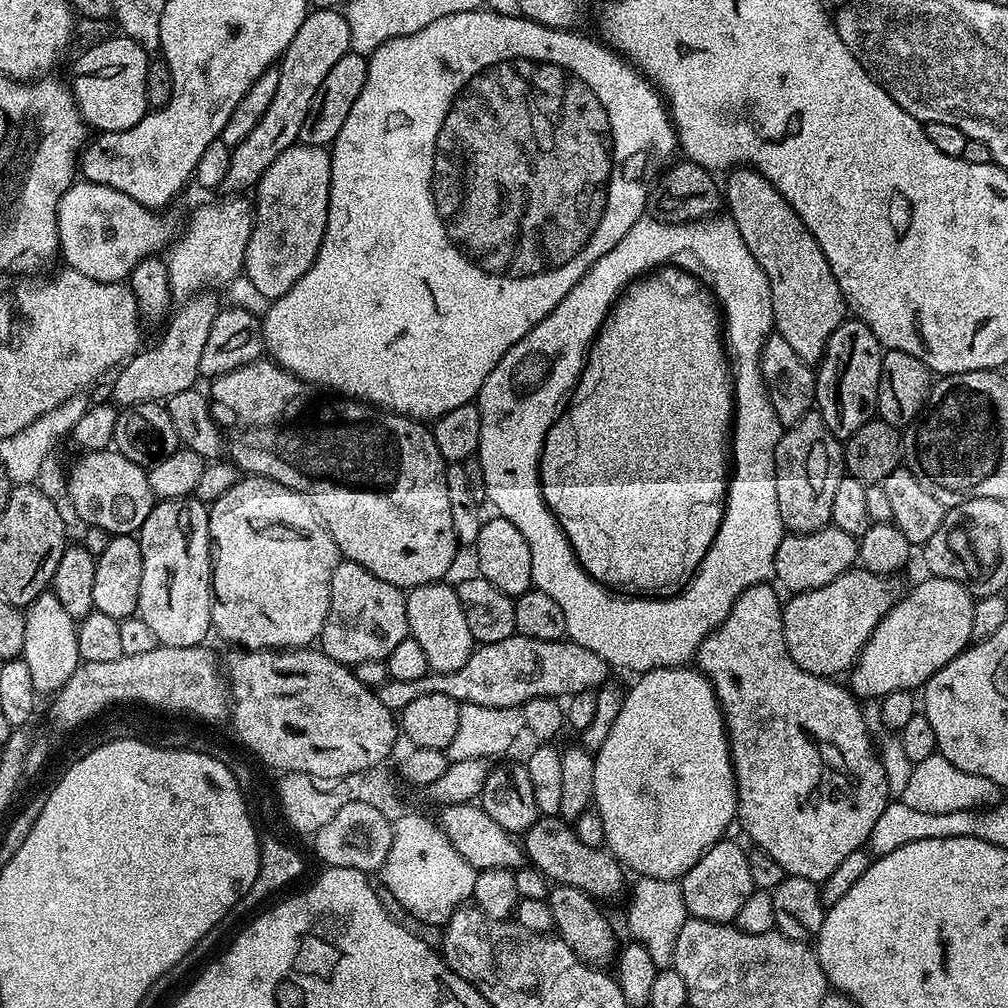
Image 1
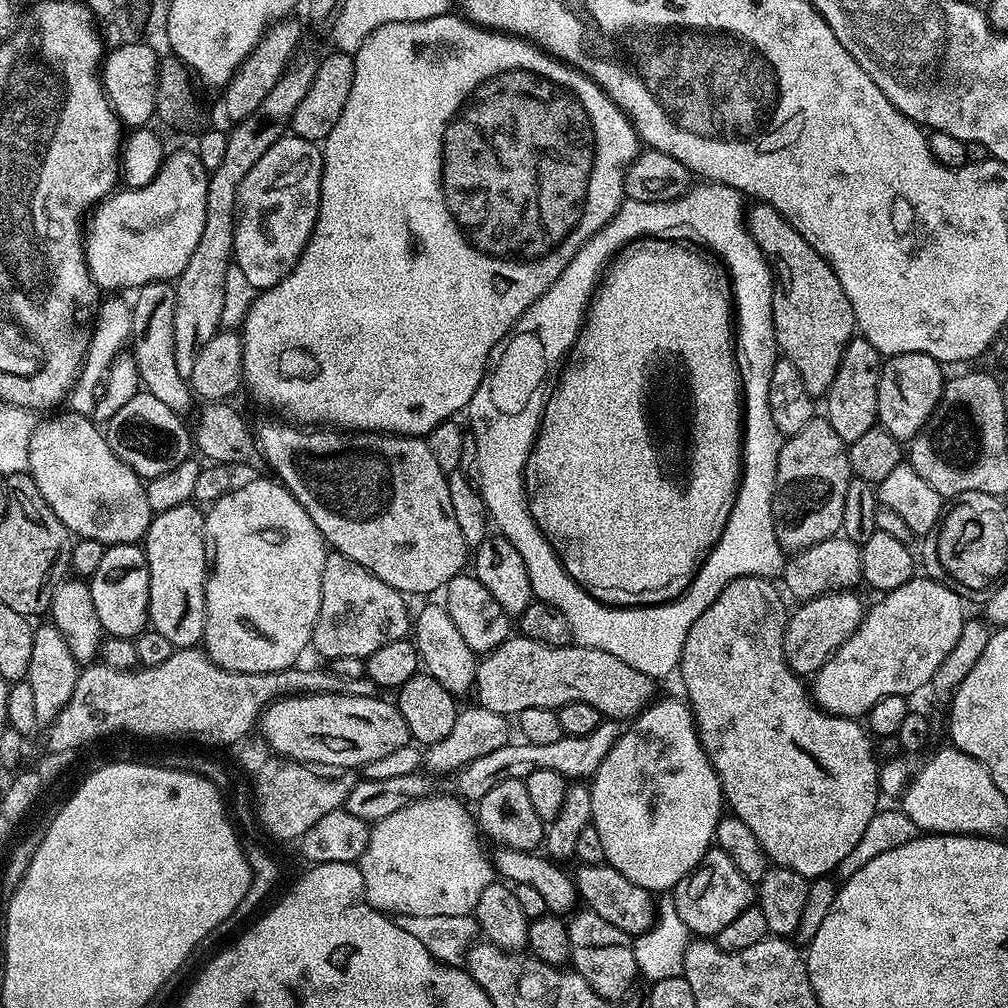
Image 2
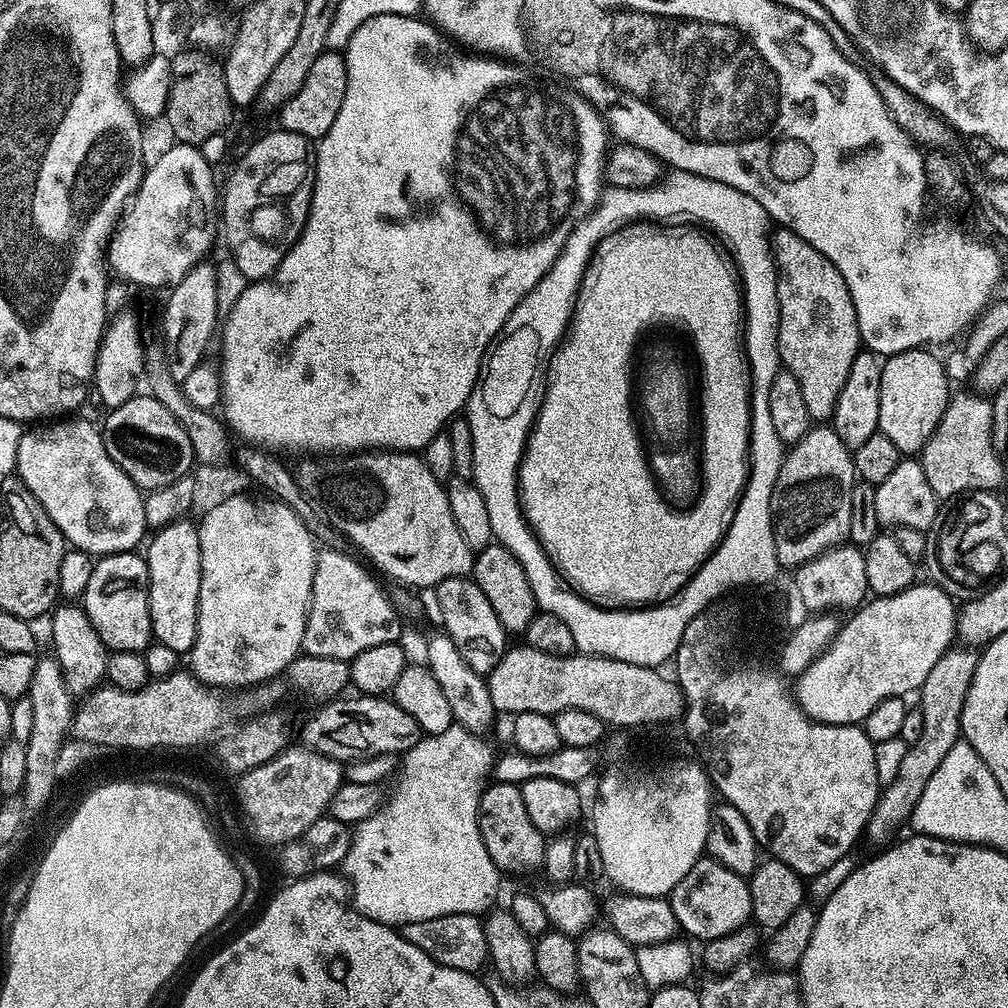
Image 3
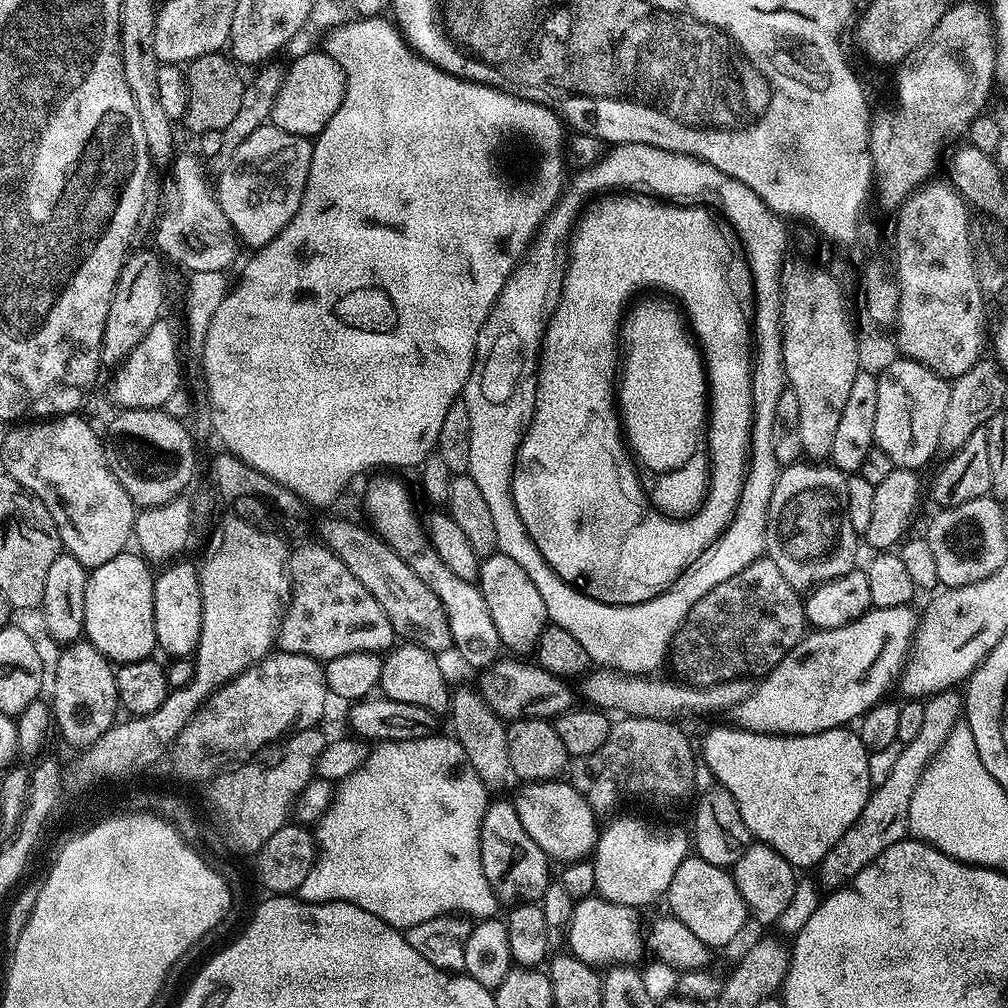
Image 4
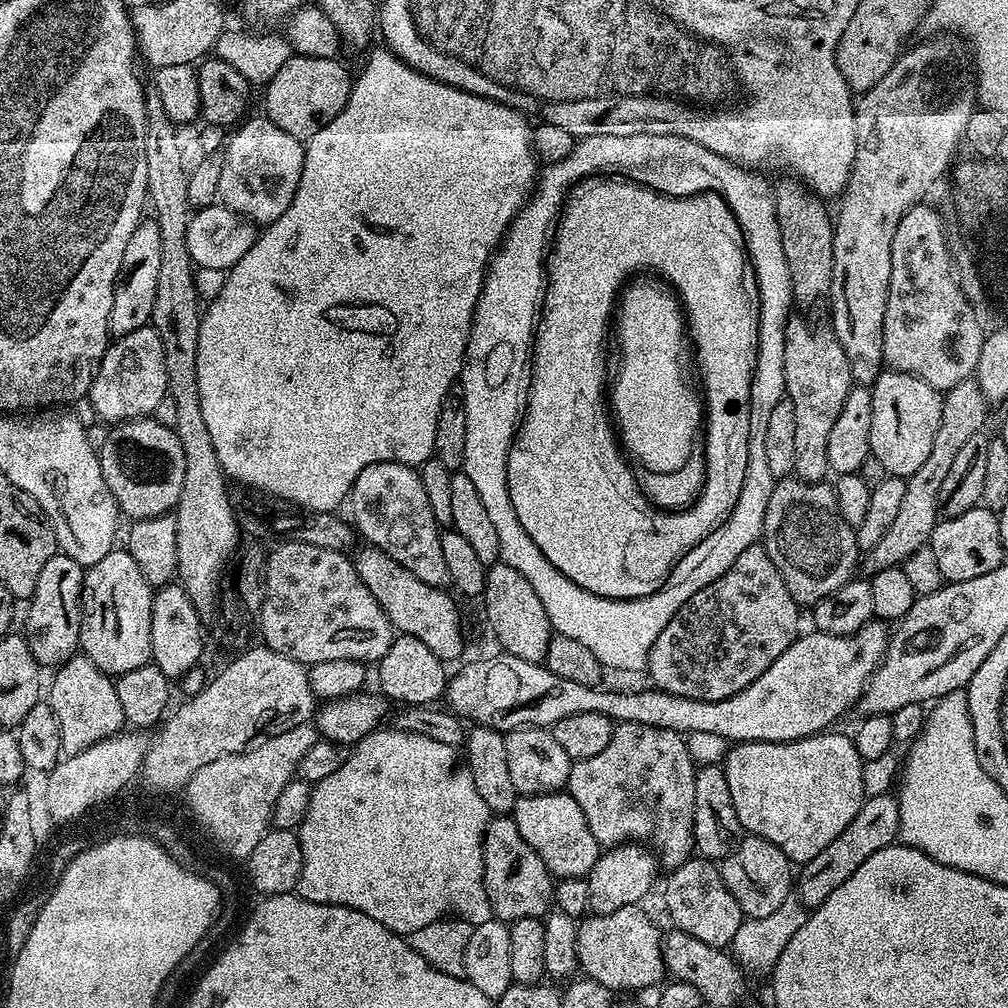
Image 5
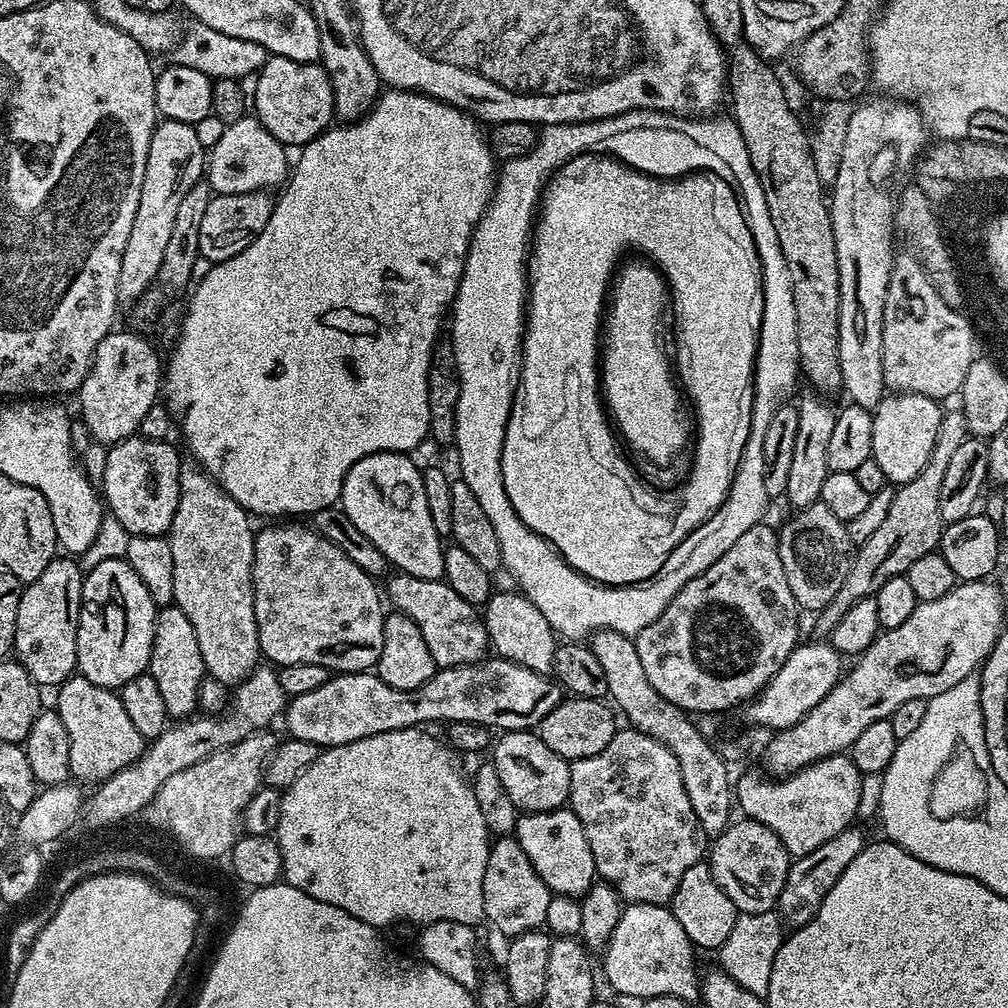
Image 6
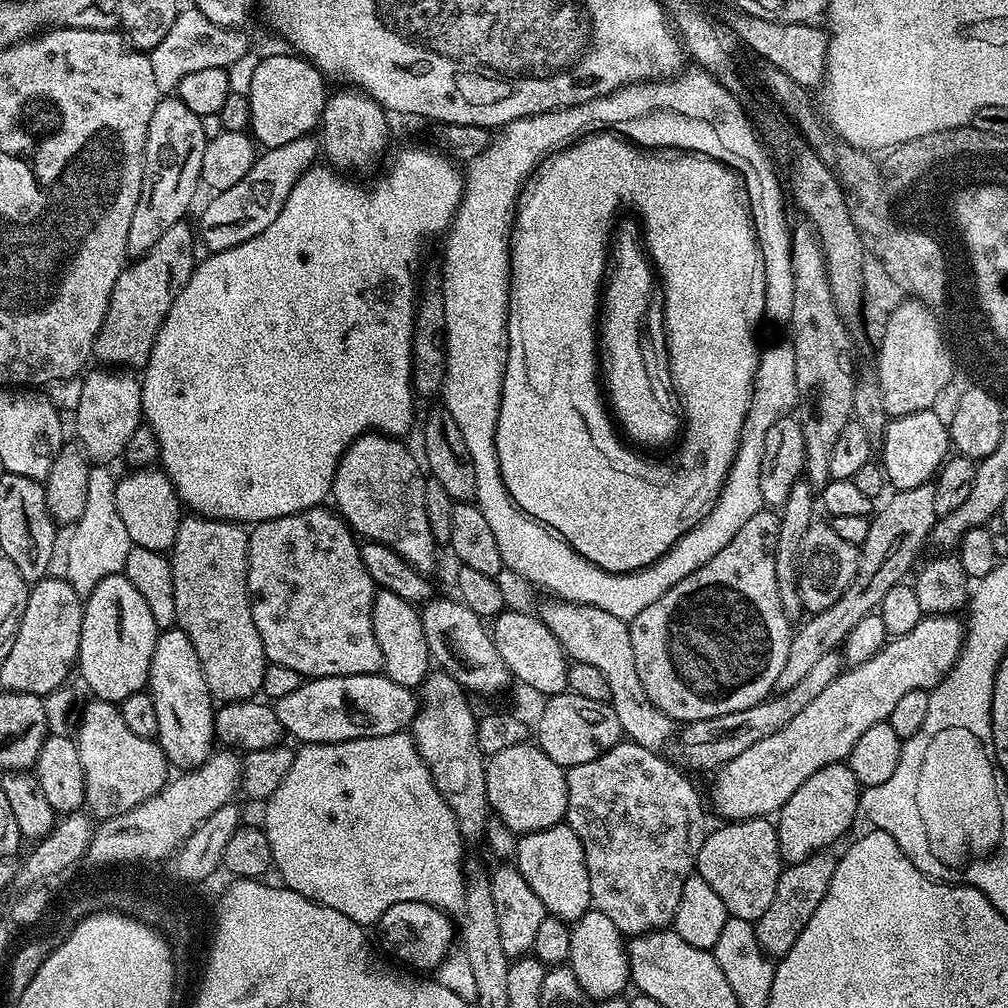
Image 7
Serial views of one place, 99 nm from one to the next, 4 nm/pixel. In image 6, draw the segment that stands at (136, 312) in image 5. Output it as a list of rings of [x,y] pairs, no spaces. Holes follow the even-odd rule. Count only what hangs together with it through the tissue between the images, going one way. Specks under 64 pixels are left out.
[[[161,119],[150,138],[146,174],[142,178],[142,194],[138,198],[138,214],[134,214],[134,226],[130,226],[126,250],[122,250],[122,270],[118,274],[116,295],[121,305],[135,305],[157,283],[170,234],[174,234],[178,205],[195,184],[201,183],[205,172],[206,149],[202,142],[198,142],[195,124]]]

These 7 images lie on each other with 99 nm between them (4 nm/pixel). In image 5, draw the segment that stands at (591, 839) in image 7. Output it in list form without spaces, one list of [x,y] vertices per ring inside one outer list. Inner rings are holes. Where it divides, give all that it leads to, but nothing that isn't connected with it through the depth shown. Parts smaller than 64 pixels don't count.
[[[617,723],[612,729],[610,746],[606,750],[594,754],[594,758],[582,758],[573,763],[566,791],[572,795],[574,802],[582,806],[582,814],[586,814],[586,826],[590,826],[590,834],[602,846],[621,846],[629,842],[643,842],[658,857],[658,864],[661,869],[671,870],[682,866],[693,855],[694,845],[692,843],[692,819],[694,818],[694,782],[698,771],[697,765],[692,765],[692,752],[683,735],[674,730],[662,730],[658,726],[646,726],[645,724],[621,724]]]

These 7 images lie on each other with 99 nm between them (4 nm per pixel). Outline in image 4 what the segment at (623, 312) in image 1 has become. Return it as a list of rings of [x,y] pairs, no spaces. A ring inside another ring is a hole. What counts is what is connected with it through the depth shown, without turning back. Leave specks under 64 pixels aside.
[[[612,194],[601,199],[598,203],[600,202],[601,204],[590,209],[588,213],[586,213],[587,211],[583,213],[570,236],[570,251],[564,273],[562,294],[556,307],[556,313],[548,320],[548,328],[544,331],[544,344],[540,348],[540,362],[536,369],[536,408],[532,411],[532,420],[528,423],[524,440],[516,452],[516,465],[512,475],[512,493],[514,494],[514,506],[518,506],[518,514],[526,526],[534,546],[538,546],[540,555],[545,558],[545,562],[563,580],[579,589],[583,594],[594,597],[595,600],[602,601],[604,604],[641,604],[663,594],[688,569],[690,562],[694,562],[698,558],[698,554],[702,554],[702,550],[706,550],[724,533],[726,526],[734,518],[734,510],[738,506],[738,498],[742,494],[744,476],[748,472],[748,453],[752,438],[752,366],[754,363],[754,332],[750,327],[754,320],[752,271],[748,265],[748,258],[744,255],[744,248],[737,240],[732,227],[717,219],[707,207],[677,206],[675,203],[661,202],[659,199],[649,198],[644,194]],[[646,284],[661,284],[664,287],[676,288],[676,292],[683,296],[688,303],[688,308],[691,308],[693,319],[696,320],[696,327],[700,330],[704,345],[708,348],[709,364],[712,366],[712,378],[715,385],[715,424],[713,424],[712,432],[708,495],[705,496],[700,508],[692,513],[687,520],[669,520],[663,512],[649,504],[643,490],[628,490],[628,488],[632,488],[632,484],[630,484],[632,480],[624,480],[624,462],[620,462],[620,452],[623,448],[600,448],[600,436],[592,436],[592,444],[588,444],[588,440],[584,440],[584,444],[580,444],[580,440],[572,440],[572,426],[582,426],[582,404],[588,404],[588,400],[596,400],[596,396],[600,396],[600,392],[596,392],[596,388],[606,388],[606,384],[612,384],[612,331],[615,331],[616,317],[620,315],[620,306],[624,300],[628,299],[628,294],[632,293],[633,289]]]

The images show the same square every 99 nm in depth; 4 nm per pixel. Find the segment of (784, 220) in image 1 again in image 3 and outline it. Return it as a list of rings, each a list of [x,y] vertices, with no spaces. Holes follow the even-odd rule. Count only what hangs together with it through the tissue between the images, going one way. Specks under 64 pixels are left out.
[[[787,230],[777,231],[772,236],[772,256],[776,260],[776,281],[778,282],[778,354],[780,363],[794,378],[798,378],[798,386],[802,389],[802,398],[808,415],[813,421],[824,422],[831,419],[836,408],[837,396],[842,386],[846,386],[846,378],[850,374],[850,366],[854,366],[854,358],[862,350],[858,318],[854,310],[854,302],[850,298],[850,290],[838,274],[838,270],[810,242],[802,242],[798,234]]]

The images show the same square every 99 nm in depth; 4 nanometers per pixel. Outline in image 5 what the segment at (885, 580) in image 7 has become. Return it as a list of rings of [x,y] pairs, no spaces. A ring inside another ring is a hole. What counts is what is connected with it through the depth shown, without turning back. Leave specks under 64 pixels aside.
[[[969,378],[958,386],[949,388],[943,393],[942,422],[938,422],[938,434],[934,438],[934,447],[918,470],[914,470],[912,476],[906,479],[906,494],[902,497],[902,507],[898,510],[890,530],[882,534],[878,546],[867,553],[869,569],[872,572],[880,572],[884,568],[895,568],[903,565],[914,550],[925,547],[932,539],[932,531],[938,519],[936,499],[938,490],[942,490],[942,478],[950,474],[950,466],[954,466],[954,458],[958,458],[958,450],[970,442],[970,438],[981,435],[985,431],[984,419],[988,416],[990,405],[988,399],[982,394],[982,390],[975,379]]]

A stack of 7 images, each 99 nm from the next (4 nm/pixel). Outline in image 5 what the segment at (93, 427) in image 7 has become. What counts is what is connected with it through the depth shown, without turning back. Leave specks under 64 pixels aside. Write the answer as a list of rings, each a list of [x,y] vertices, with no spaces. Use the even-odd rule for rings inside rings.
[[[145,326],[125,336],[117,336],[109,343],[92,379],[92,389],[87,397],[92,400],[97,417],[109,425],[115,426],[126,420],[148,418],[155,413],[158,402],[168,395],[166,382],[166,354],[162,352],[162,338],[158,338],[155,328]]]

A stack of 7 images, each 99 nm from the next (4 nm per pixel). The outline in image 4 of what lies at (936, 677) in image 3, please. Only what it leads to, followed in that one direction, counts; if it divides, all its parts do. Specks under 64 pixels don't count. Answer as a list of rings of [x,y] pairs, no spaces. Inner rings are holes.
[[[956,690],[935,692],[923,701],[923,705],[922,726],[918,730],[918,735],[914,737],[914,742],[903,745],[899,749],[901,752],[893,758],[884,781],[881,784],[879,781],[873,787],[870,798],[862,814],[858,814],[854,826],[850,826],[850,830],[846,830],[846,834],[838,838],[838,842],[820,861],[818,880],[825,889],[835,890],[847,885],[863,868],[870,866],[874,858],[878,858],[890,846],[894,846],[909,835],[910,798],[914,798],[914,790],[918,790],[918,782],[926,766],[930,766],[938,750],[942,750],[946,738],[950,738],[950,730],[954,730],[954,726],[961,723],[964,697]]]

